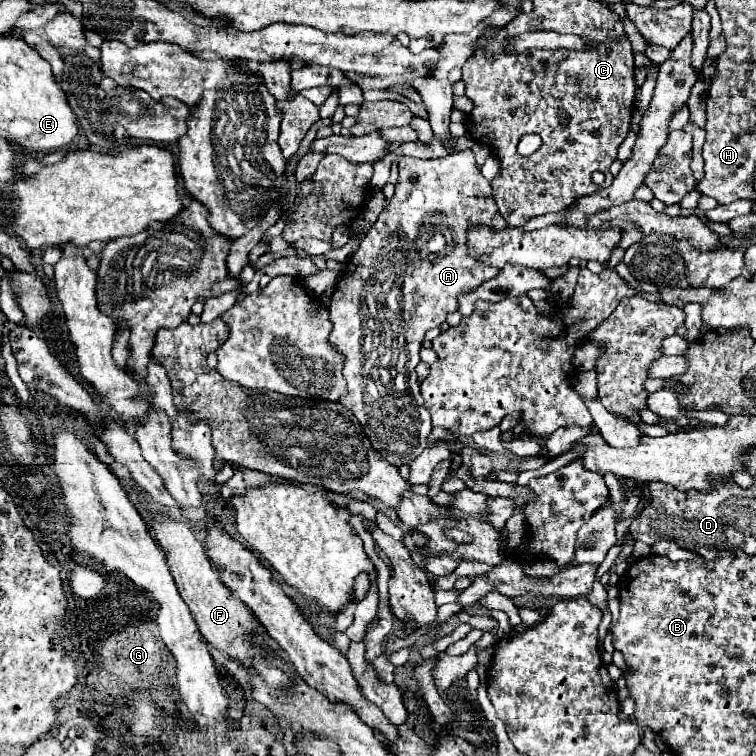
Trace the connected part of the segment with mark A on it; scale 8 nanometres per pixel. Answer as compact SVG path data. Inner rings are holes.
M471 150L433 160L401 158L395 196L391 204L379 214L377 222L369 228L369 232L361 240L359 250L349 258L335 286L335 294L329 306L329 318L333 322L329 344L345 356L343 376L347 380L347 394L341 396L339 402L357 416L373 448L397 468L401 464L409 466L427 448L427 440L433 430L431 416L423 406L419 394L415 372L415 366L421 362L419 352L423 348L421 342L425 338L425 332L437 328L441 322L445 322L445 316L449 312L457 310L461 294L495 276L493 268L485 266L465 252L467 220L485 222L493 228L507 226L497 212L491 184L487 178L483 178ZM379 386L383 396L381 410L385 412L385 422L389 422L393 428L379 428Z

